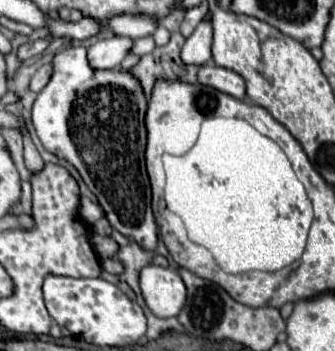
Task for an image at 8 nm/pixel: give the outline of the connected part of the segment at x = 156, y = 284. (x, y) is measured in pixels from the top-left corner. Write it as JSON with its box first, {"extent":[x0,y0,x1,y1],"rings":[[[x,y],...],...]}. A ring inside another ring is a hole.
{"extent":[139,265,187,317],"rings":[[[147,265],[141,269],[139,281],[143,299],[157,317],[175,317],[185,305],[187,289],[177,271],[169,267]]]}

